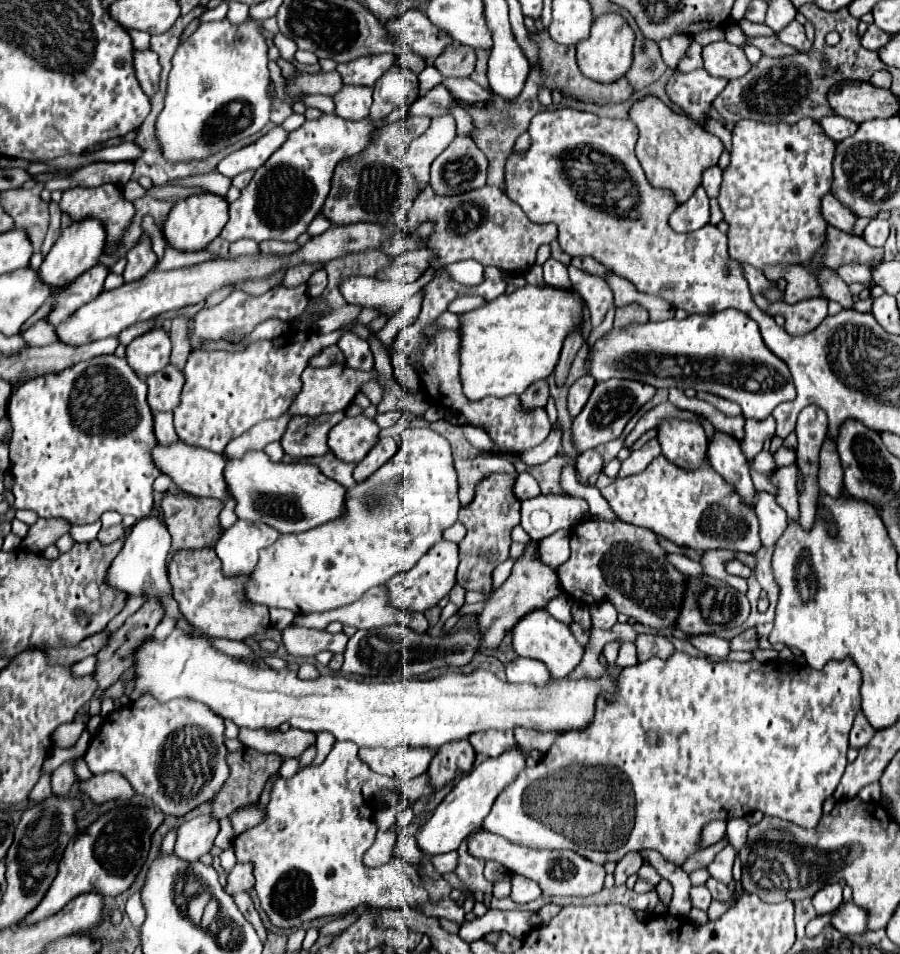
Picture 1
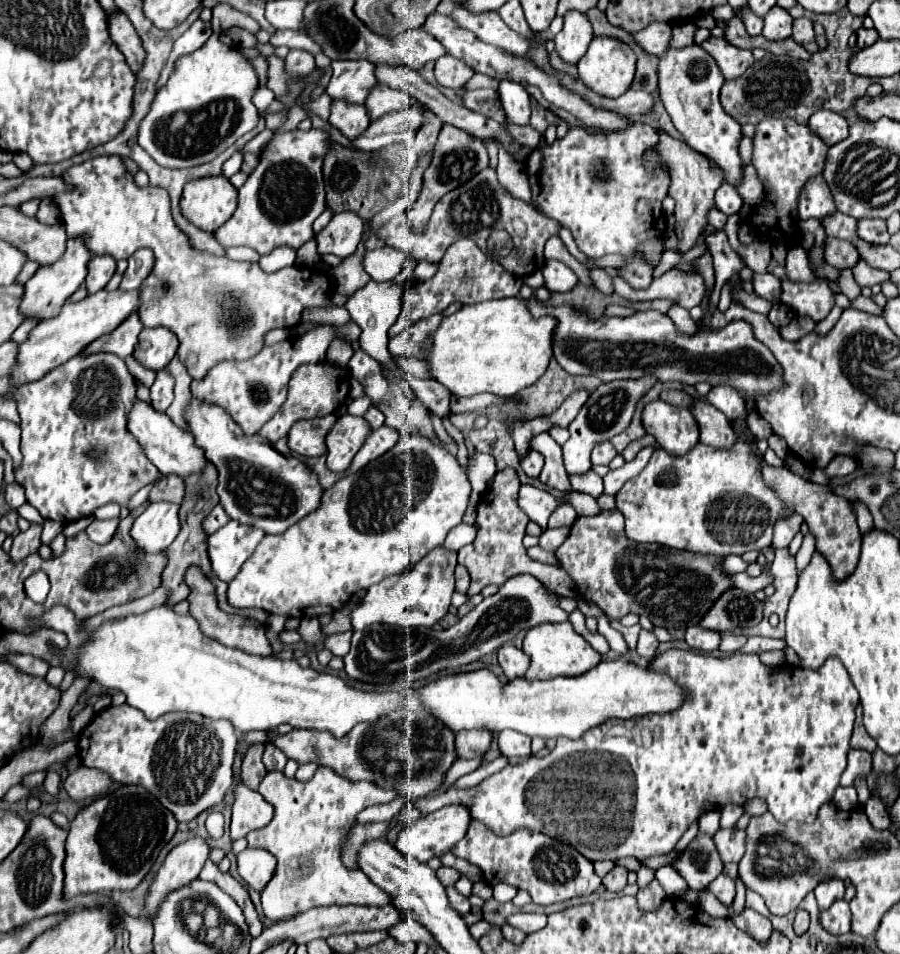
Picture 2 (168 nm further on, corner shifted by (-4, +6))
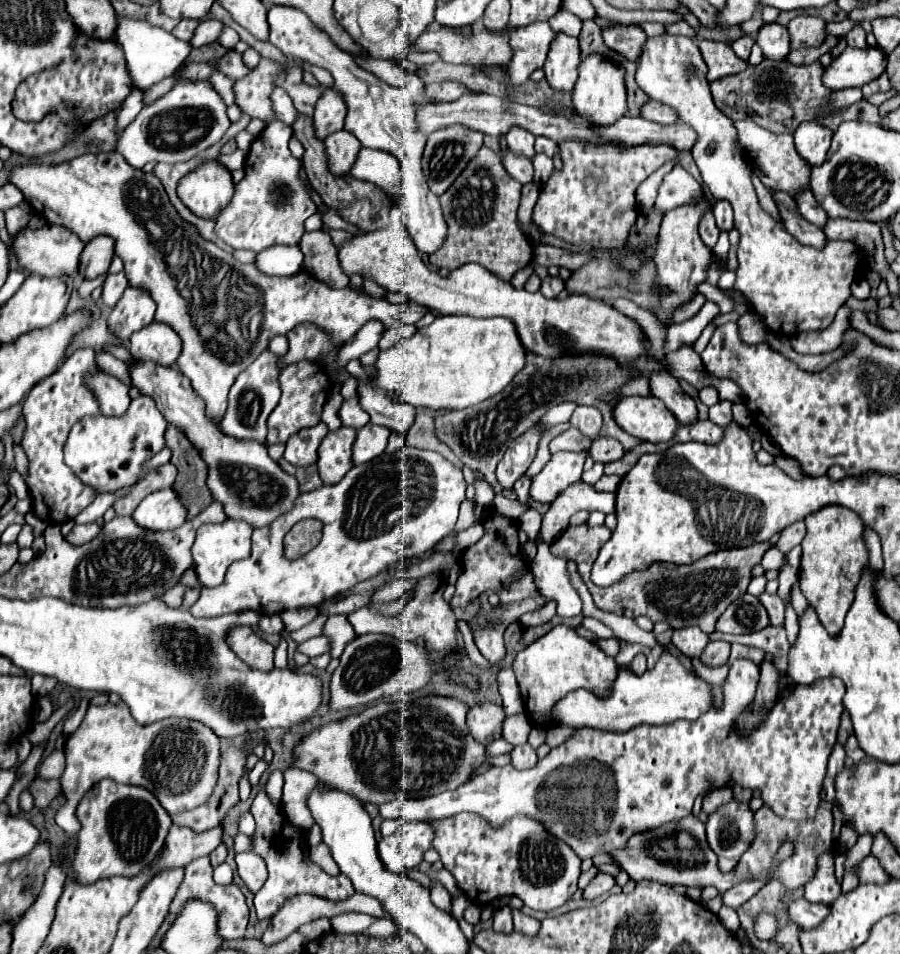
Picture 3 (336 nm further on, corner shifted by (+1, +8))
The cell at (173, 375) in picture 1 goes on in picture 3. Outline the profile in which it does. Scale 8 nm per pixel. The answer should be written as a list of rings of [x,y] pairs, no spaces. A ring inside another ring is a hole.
[[[141,395],[133,399],[129,411],[115,421],[113,417],[99,415],[83,417],[79,423],[75,423],[65,443],[65,463],[83,483],[99,489],[99,493],[117,491],[125,485],[135,483],[143,461],[165,447],[165,429],[167,421],[157,409],[155,399]]]

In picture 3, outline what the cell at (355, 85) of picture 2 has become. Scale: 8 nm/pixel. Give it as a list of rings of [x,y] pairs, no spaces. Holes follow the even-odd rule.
[[[333,87],[325,89],[315,105],[315,115],[313,115],[313,125],[315,125],[317,137],[325,139],[329,133],[339,131],[345,121],[345,111],[347,111],[345,99],[341,101],[341,95],[337,95],[337,91],[333,91]]]

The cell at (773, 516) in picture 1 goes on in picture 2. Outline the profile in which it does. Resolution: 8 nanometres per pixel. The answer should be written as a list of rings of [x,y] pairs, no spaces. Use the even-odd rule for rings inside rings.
[[[794,513],[794,515],[788,517],[788,519],[778,521],[778,525],[774,527],[774,541],[772,541],[774,549],[784,549],[784,547],[788,547],[790,541],[794,539],[794,535],[800,531],[802,521],[804,521],[804,519],[802,519],[798,513]]]

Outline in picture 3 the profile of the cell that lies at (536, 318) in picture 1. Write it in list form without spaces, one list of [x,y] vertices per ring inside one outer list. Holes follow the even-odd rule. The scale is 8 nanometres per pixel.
[[[439,315],[429,327],[421,327],[413,337],[401,339],[391,349],[381,351],[375,363],[377,375],[373,385],[387,391],[397,401],[411,403],[413,407],[431,407],[431,409],[465,409],[481,403],[497,393],[501,393],[513,377],[525,367],[527,351],[517,339],[517,329],[511,319],[493,317],[493,319],[475,319],[465,315]]]

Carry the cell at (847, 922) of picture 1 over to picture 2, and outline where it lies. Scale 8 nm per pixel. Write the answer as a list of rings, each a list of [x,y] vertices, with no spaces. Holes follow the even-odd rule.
[[[842,899],[842,901],[836,901],[832,907],[820,911],[820,925],[828,931],[828,933],[848,933],[850,931],[850,907],[848,903]]]

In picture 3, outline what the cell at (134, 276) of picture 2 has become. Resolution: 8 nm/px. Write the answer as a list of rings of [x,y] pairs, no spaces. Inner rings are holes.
[[[125,271],[115,273],[115,275],[107,275],[105,285],[103,285],[103,303],[107,307],[113,307],[121,299],[121,295],[127,287],[129,287],[129,283],[127,283]]]

